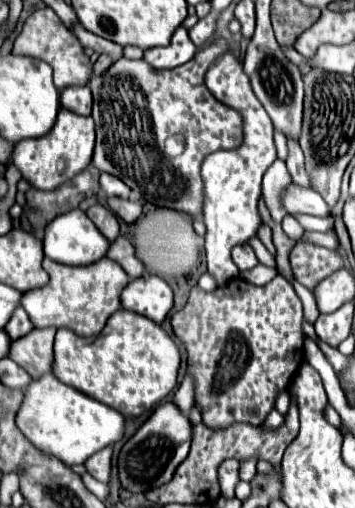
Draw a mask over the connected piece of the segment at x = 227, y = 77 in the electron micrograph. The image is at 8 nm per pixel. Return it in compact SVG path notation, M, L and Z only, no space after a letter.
M224 53L210 65L206 71L206 87L210 93L224 105L236 109L244 117L244 141L238 149L214 151L206 155L200 167L204 183L204 201L202 201L202 221L208 229L206 233L207 271L210 271L218 285L224 285L228 279L238 277L238 267L234 265L230 251L238 243L246 243L256 235L258 225L262 223L258 213L260 201L260 183L266 169L276 161L274 129L270 117L264 113L264 107L256 99L248 75L242 71L242 63L232 55Z

